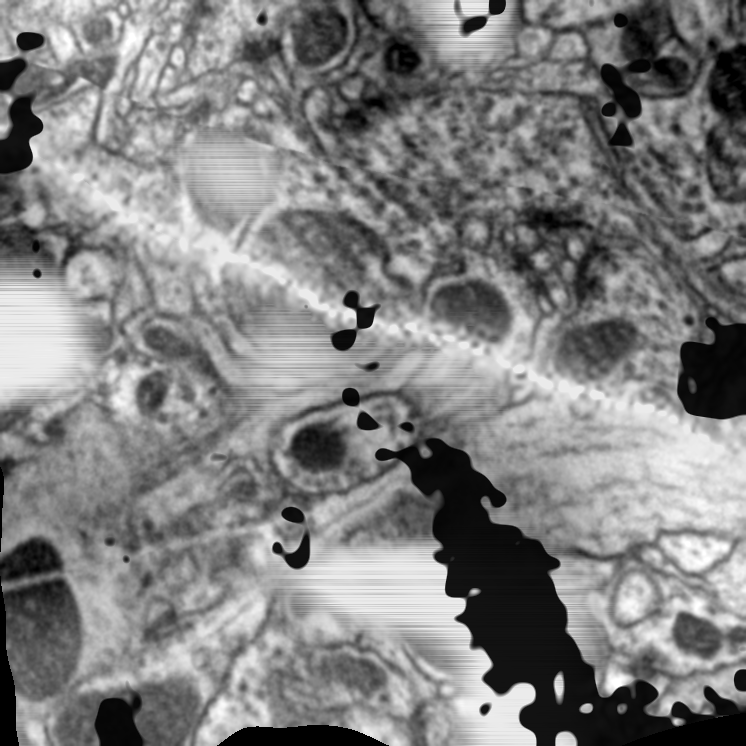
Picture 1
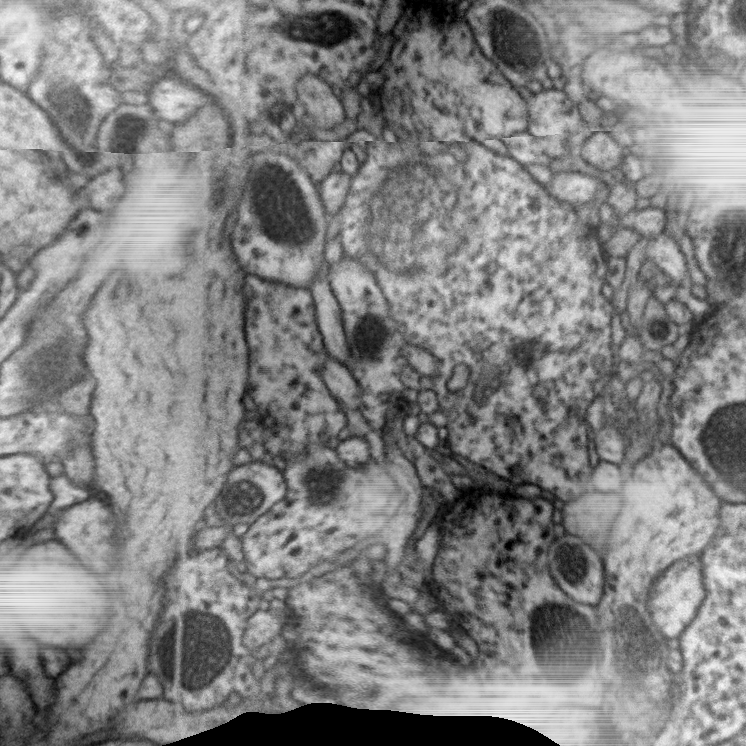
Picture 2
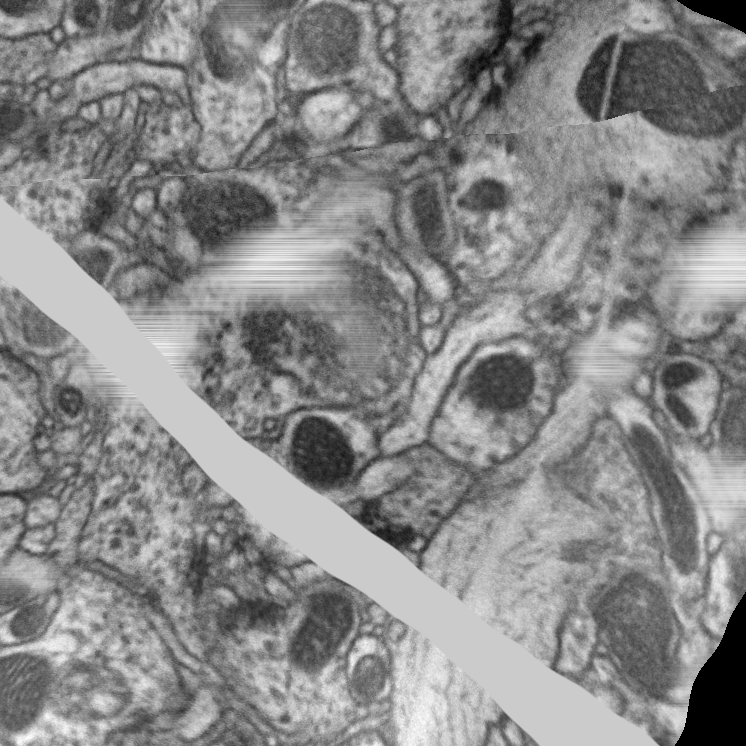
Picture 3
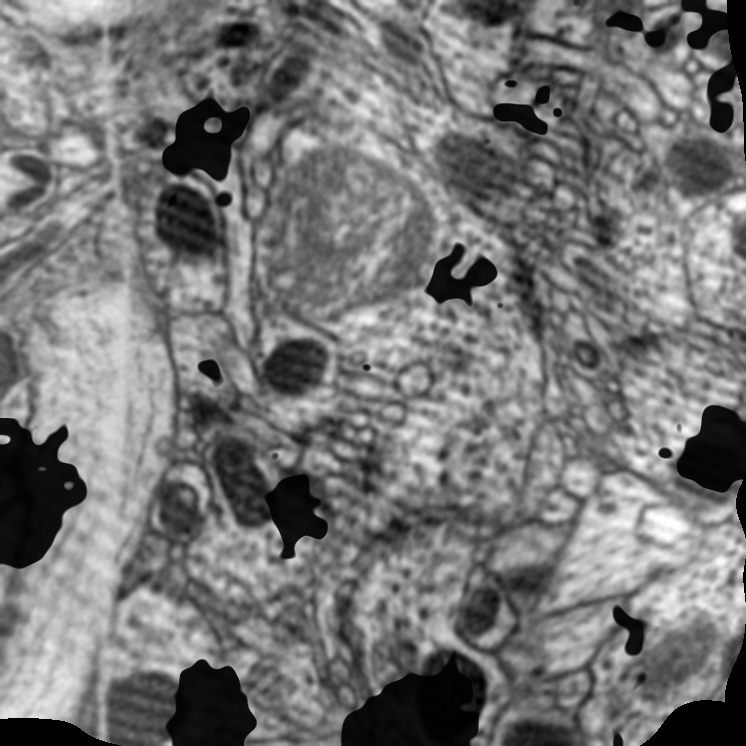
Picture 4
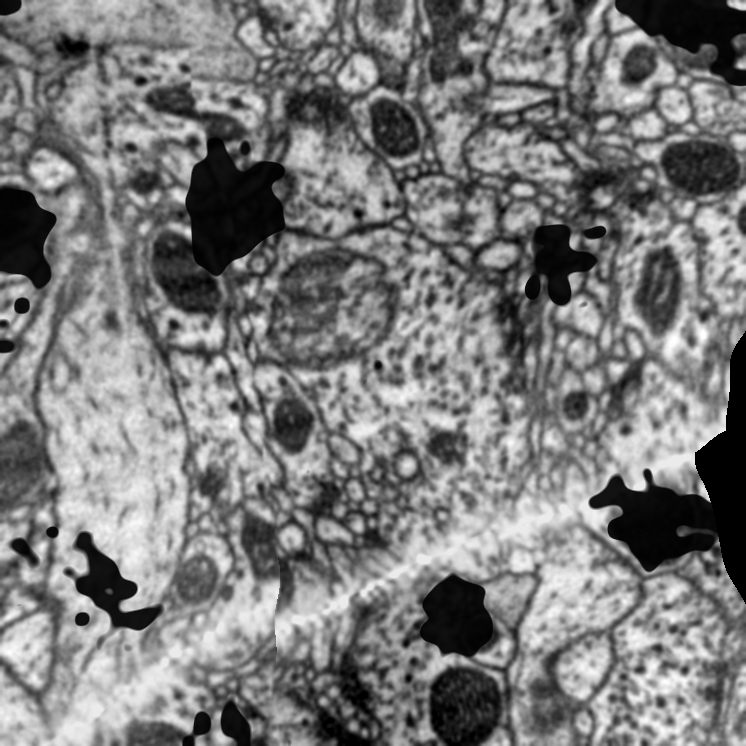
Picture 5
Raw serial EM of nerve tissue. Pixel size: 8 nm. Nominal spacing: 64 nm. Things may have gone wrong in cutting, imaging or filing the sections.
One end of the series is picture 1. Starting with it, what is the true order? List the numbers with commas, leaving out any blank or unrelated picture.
1, 3, 4, 5, 2

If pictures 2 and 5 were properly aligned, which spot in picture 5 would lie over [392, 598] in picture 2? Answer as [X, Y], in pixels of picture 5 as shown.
[319, 695]

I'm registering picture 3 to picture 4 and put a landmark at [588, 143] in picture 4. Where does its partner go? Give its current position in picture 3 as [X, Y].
[110, 146]

